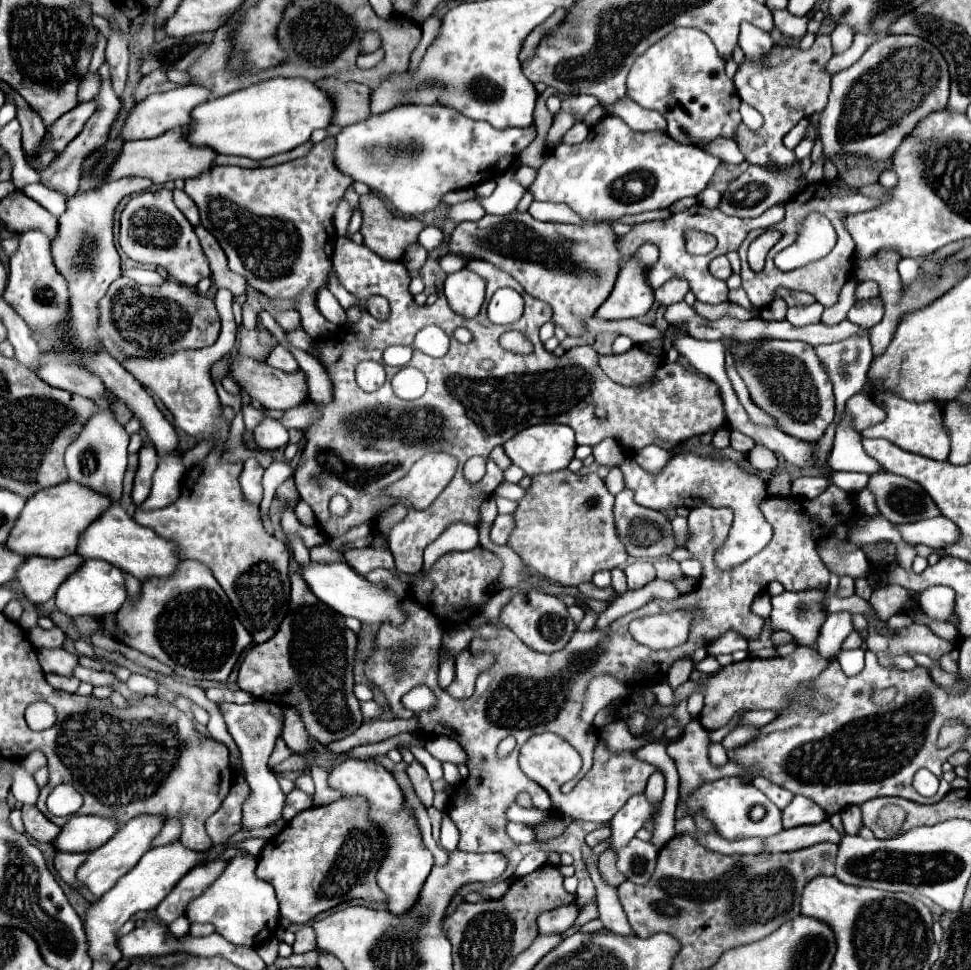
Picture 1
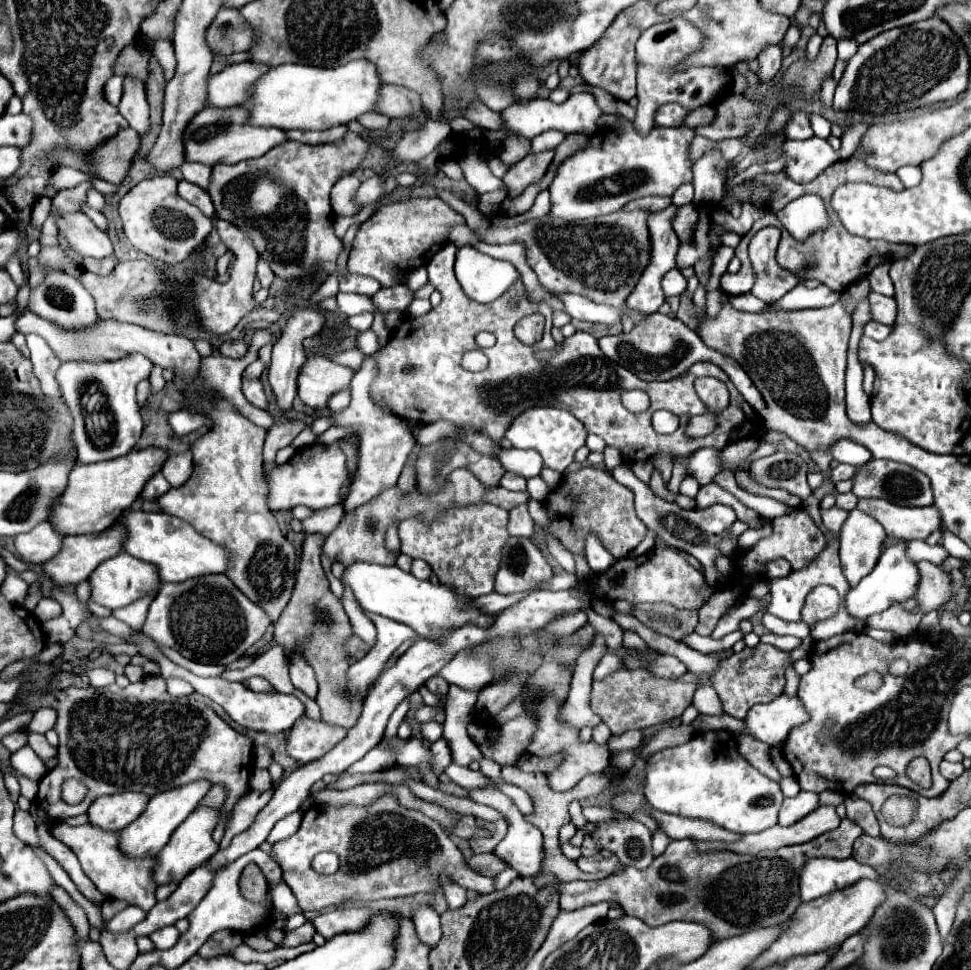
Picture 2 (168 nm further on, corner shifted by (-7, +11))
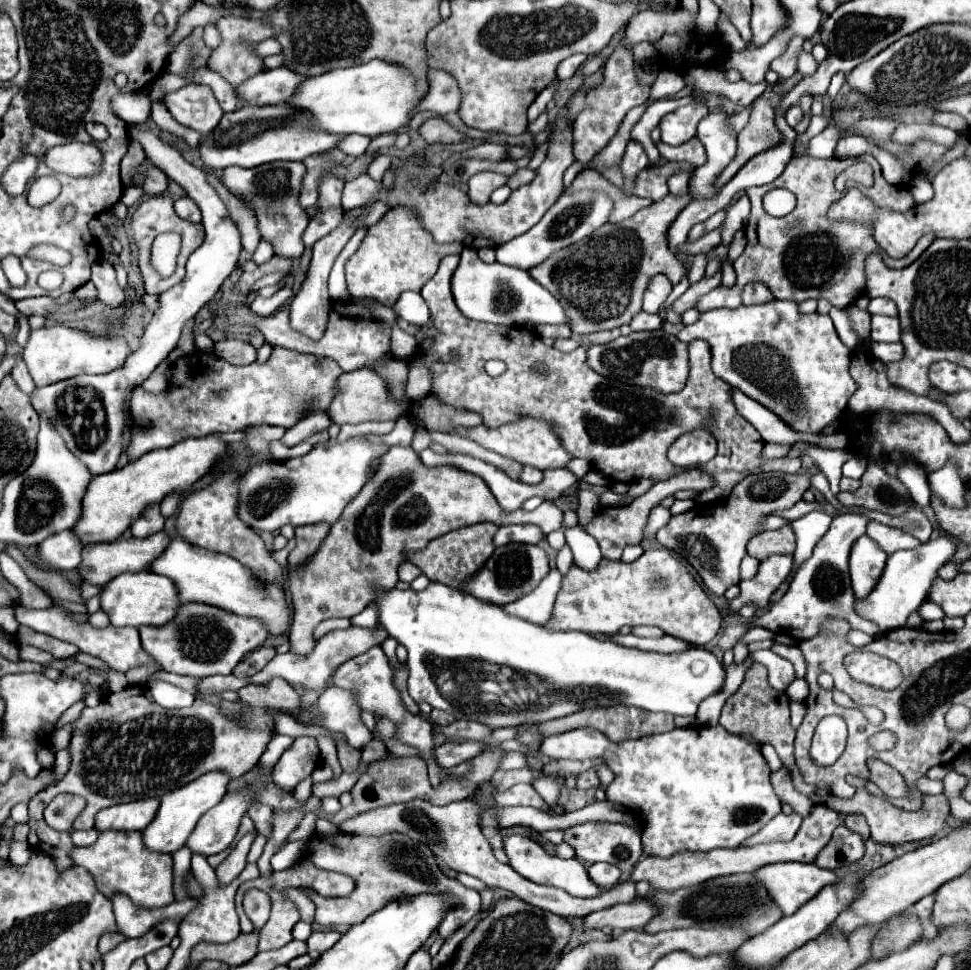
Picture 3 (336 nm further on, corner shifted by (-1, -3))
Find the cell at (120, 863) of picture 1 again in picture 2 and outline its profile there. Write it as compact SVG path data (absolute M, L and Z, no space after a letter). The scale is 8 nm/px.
M192 781L190 785L182 785L178 789L170 789L166 793L158 793L150 799L148 807L144 809L144 813L132 821L126 829L122 829L120 835L120 849L128 855L128 857L146 857L146 855L158 855L160 849L168 843L168 839L172 837L172 833L176 831L176 827L198 807L200 799L208 793L208 789L212 787L210 781Z

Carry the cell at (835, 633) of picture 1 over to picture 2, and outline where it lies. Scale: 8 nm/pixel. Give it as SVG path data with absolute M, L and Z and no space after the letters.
M900 541L896 545L890 545L884 549L884 553L880 555L876 567L872 569L870 575L866 575L856 587L850 589L850 593L846 595L846 609L850 611L852 617L858 619L866 619L874 613L882 613L886 611L894 601L908 601L910 597L914 597L918 581L920 581L920 573L918 573L918 565L916 561L908 559L906 555L906 541Z

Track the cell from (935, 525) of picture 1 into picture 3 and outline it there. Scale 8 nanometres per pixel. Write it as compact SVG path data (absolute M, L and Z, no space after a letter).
M868 521L866 533L888 555L892 555L894 551L900 551L900 549L912 549L912 547L920 545L920 541L916 537L912 537L910 533L904 533L898 527L890 527L890 525L884 525L884 523L878 523L878 521Z

